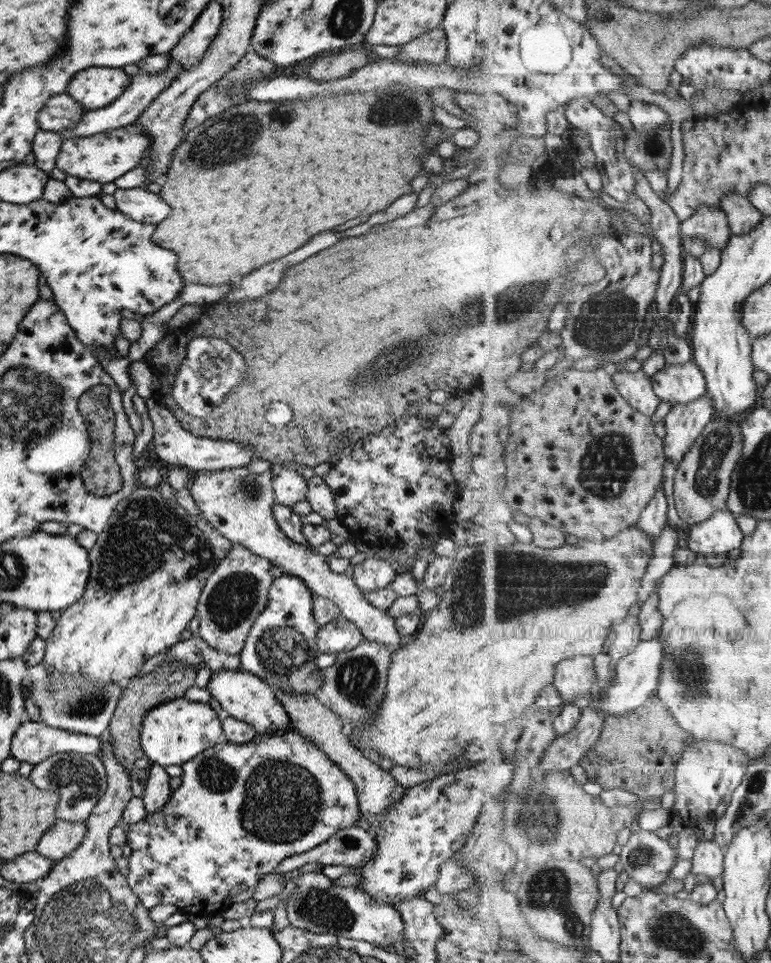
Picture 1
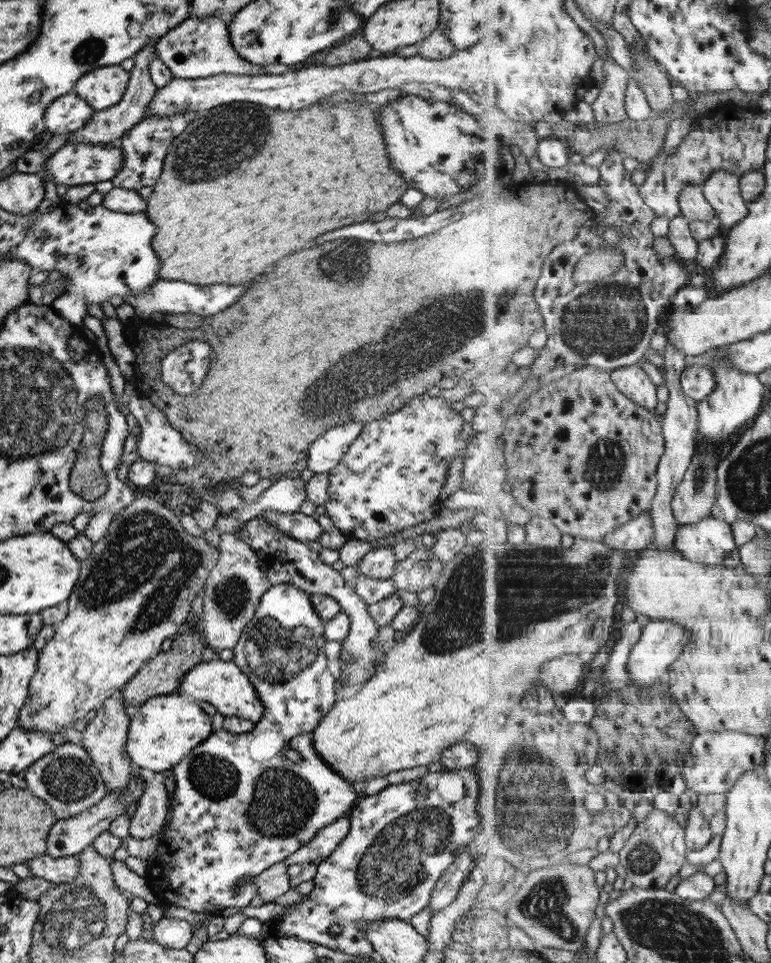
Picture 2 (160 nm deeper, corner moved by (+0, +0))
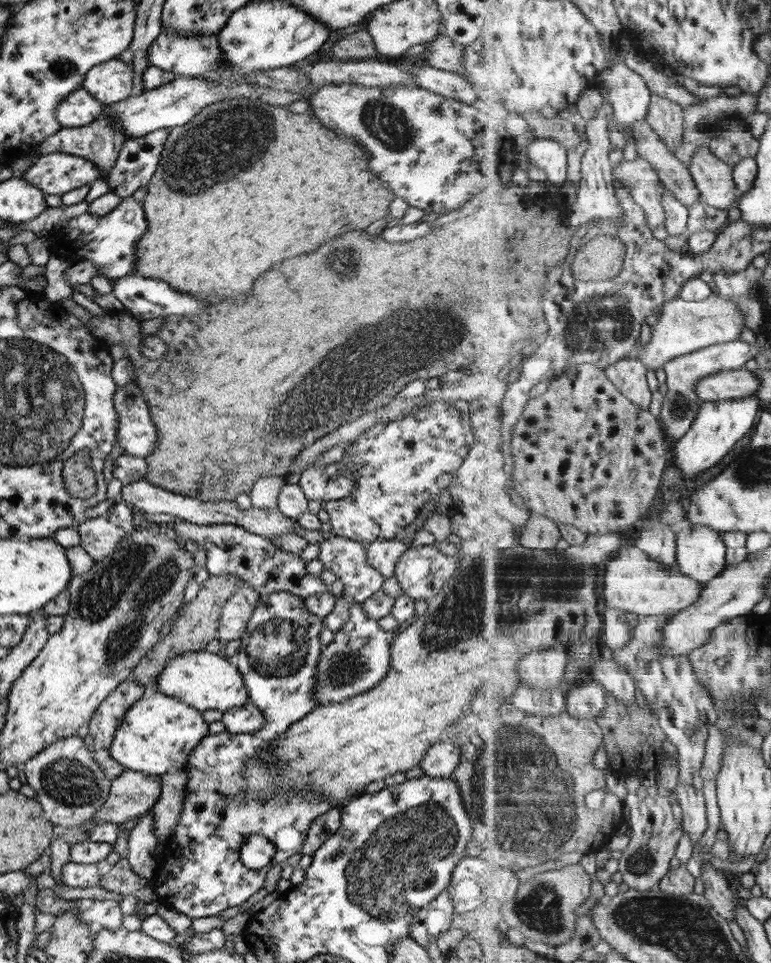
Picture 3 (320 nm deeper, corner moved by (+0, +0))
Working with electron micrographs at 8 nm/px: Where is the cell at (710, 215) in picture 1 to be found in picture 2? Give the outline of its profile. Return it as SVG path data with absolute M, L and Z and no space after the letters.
M687 183L680 194L680 207L690 224L694 220L718 220L716 210L705 198L704 187L697 183Z

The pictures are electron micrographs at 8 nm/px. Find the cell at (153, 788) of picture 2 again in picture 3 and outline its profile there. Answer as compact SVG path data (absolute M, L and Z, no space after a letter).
M150 808L138 819L127 837L127 864L133 874L149 880L154 874L154 848L157 842L152 829Z

